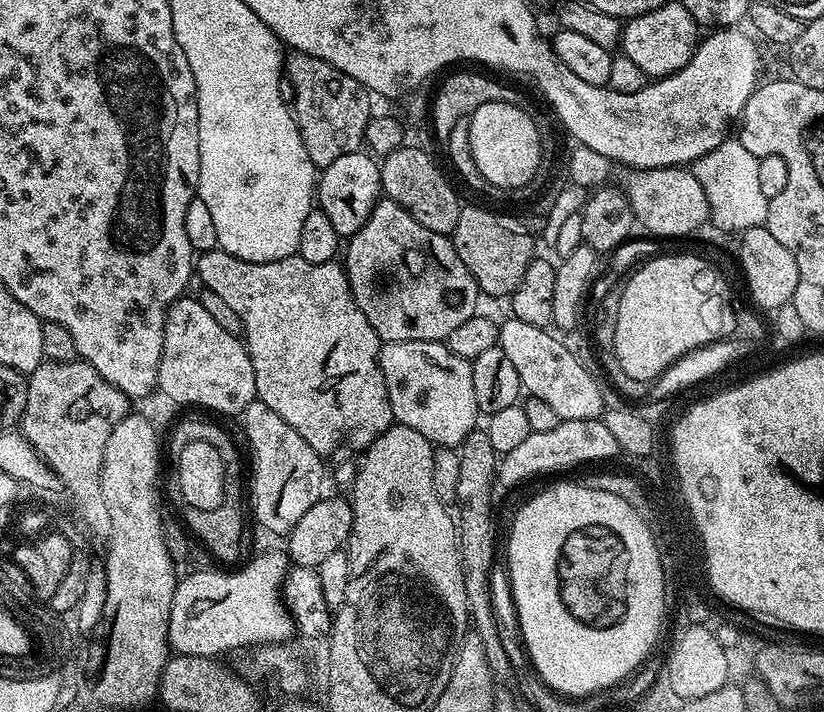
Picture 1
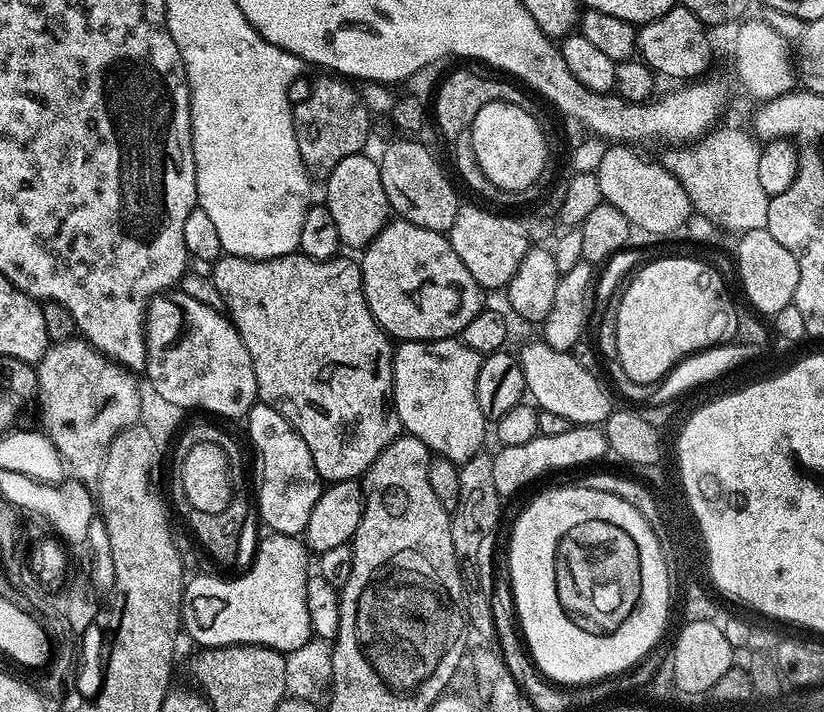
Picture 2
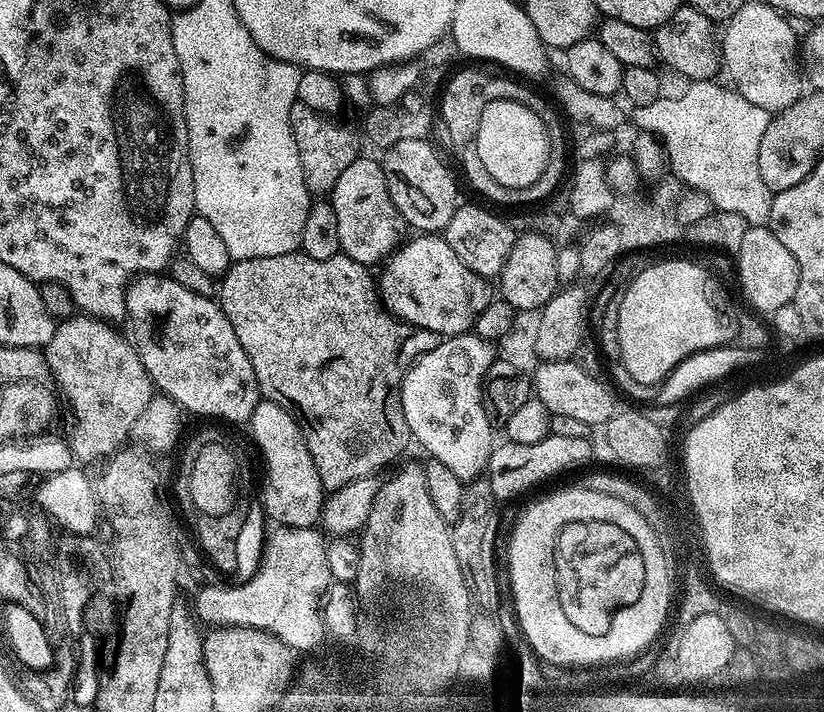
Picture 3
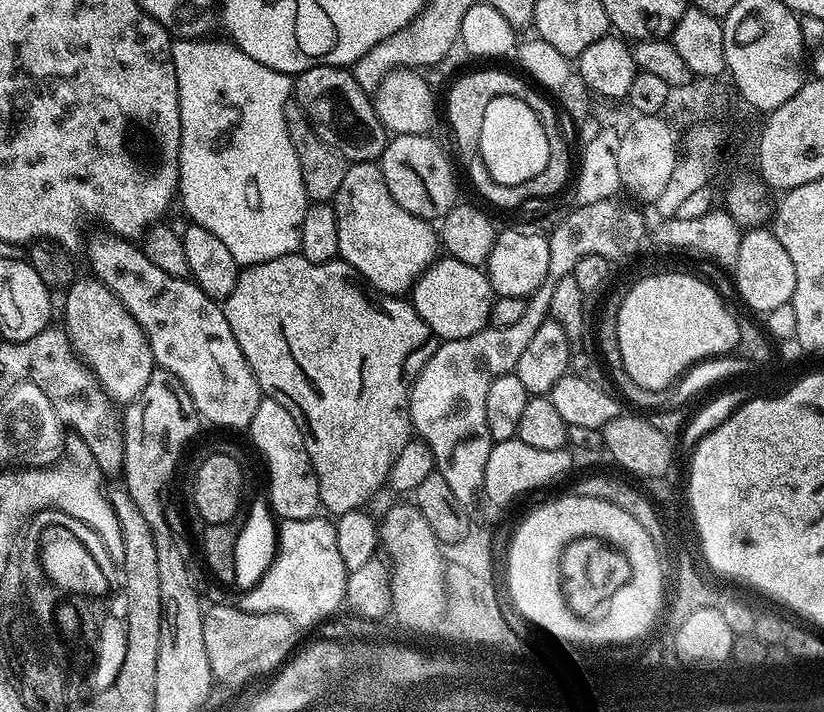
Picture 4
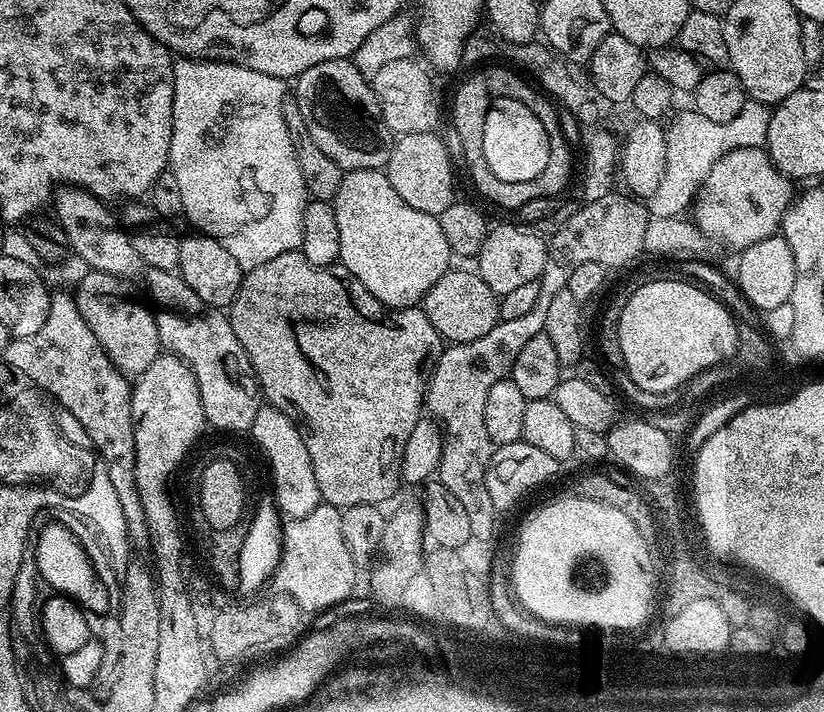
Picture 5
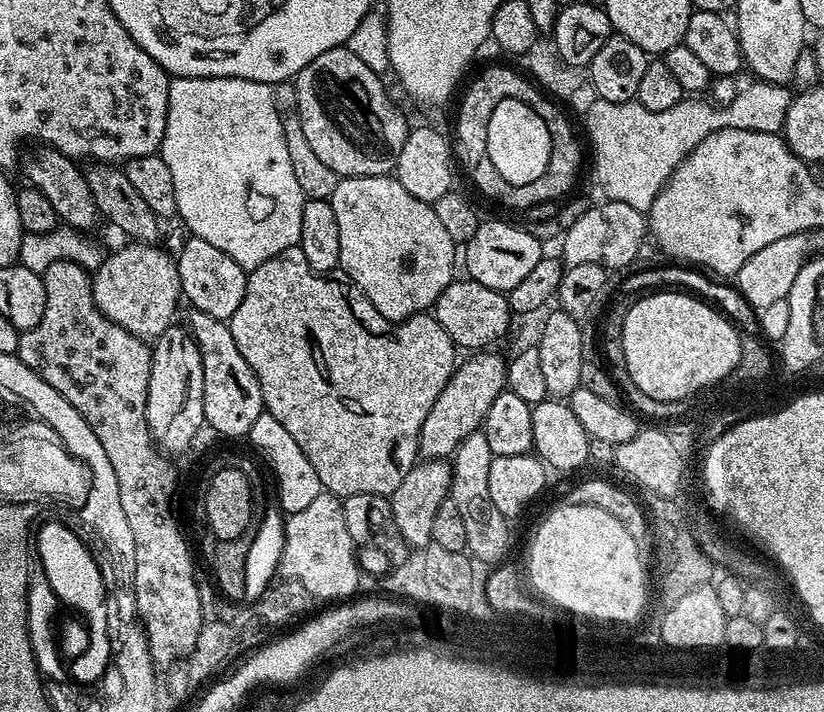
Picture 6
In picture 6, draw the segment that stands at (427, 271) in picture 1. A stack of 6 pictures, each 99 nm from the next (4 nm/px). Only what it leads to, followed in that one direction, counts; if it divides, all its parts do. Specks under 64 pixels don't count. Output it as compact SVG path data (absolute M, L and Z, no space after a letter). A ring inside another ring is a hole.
M471 278L453 279L451 284L442 290L442 294L434 305L436 321L450 334L457 349L472 348L468 350L488 350L508 332L512 324L514 313L508 307L508 297L505 293L490 290L490 286L482 286L477 280Z

